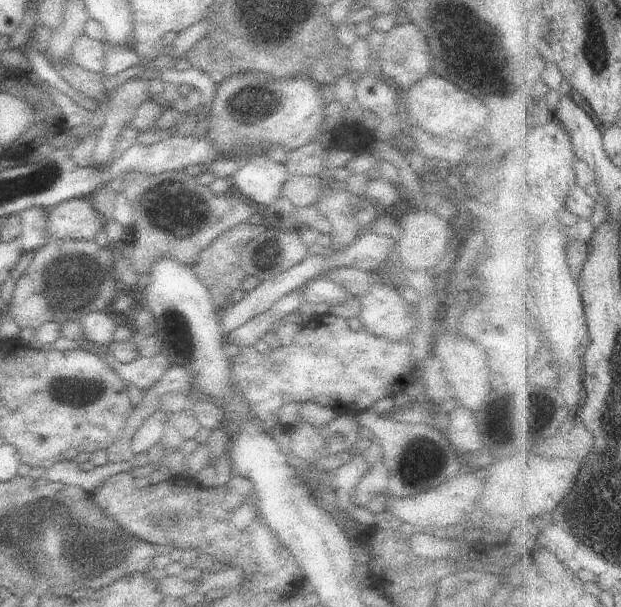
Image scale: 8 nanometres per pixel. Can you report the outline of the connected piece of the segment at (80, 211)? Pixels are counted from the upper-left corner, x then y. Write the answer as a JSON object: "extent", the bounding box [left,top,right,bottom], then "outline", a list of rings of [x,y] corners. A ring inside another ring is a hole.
{"extent":[48,197,105,240],"outline":[[[90,197],[72,198],[48,212],[48,233],[51,238],[94,240],[105,229],[105,221],[92,205]]]}

